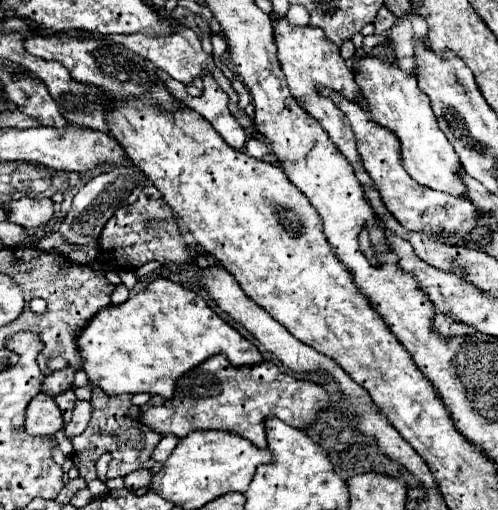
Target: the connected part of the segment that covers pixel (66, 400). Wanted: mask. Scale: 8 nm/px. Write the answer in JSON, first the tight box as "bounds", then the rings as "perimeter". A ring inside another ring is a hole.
{"bounds":[54,390,76,424],"perimeter":[[[68,390],[68,392],[64,392],[62,396],[58,396],[58,398],[54,398],[54,400],[56,400],[58,408],[62,410],[64,422],[68,424],[68,420],[72,418],[72,410],[74,410],[74,404],[76,404],[76,394],[74,394],[72,390]]]}

